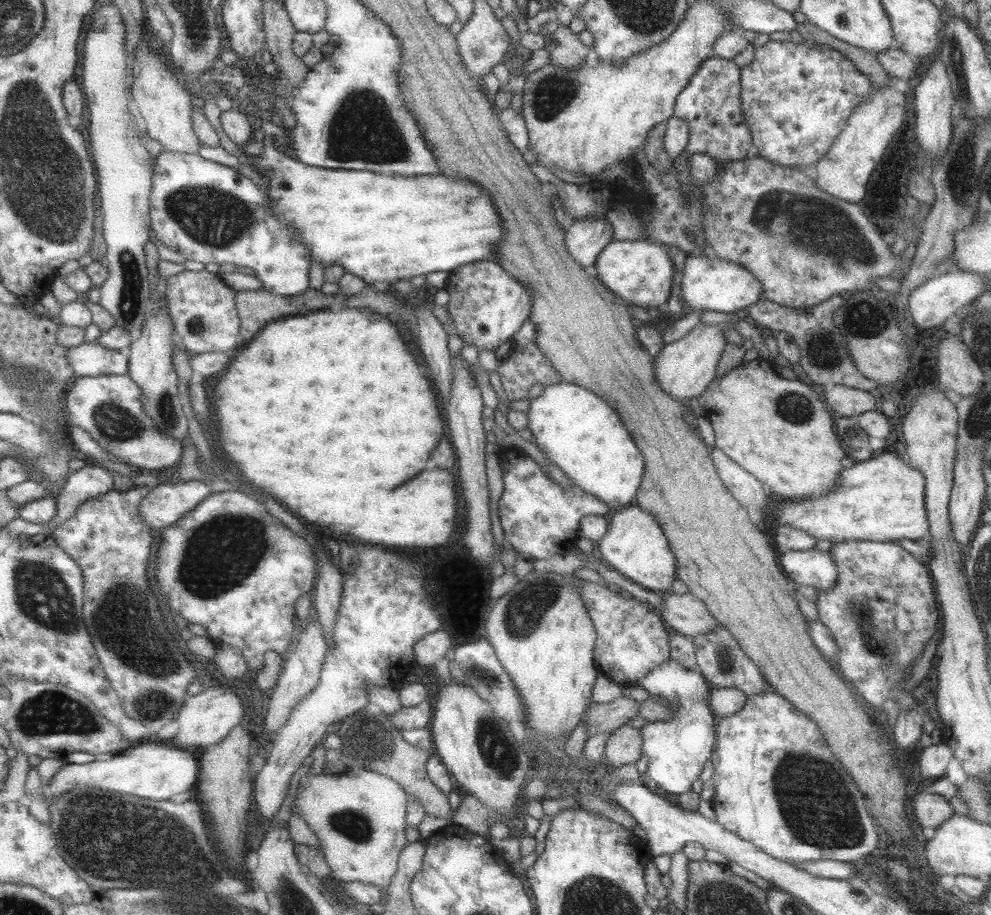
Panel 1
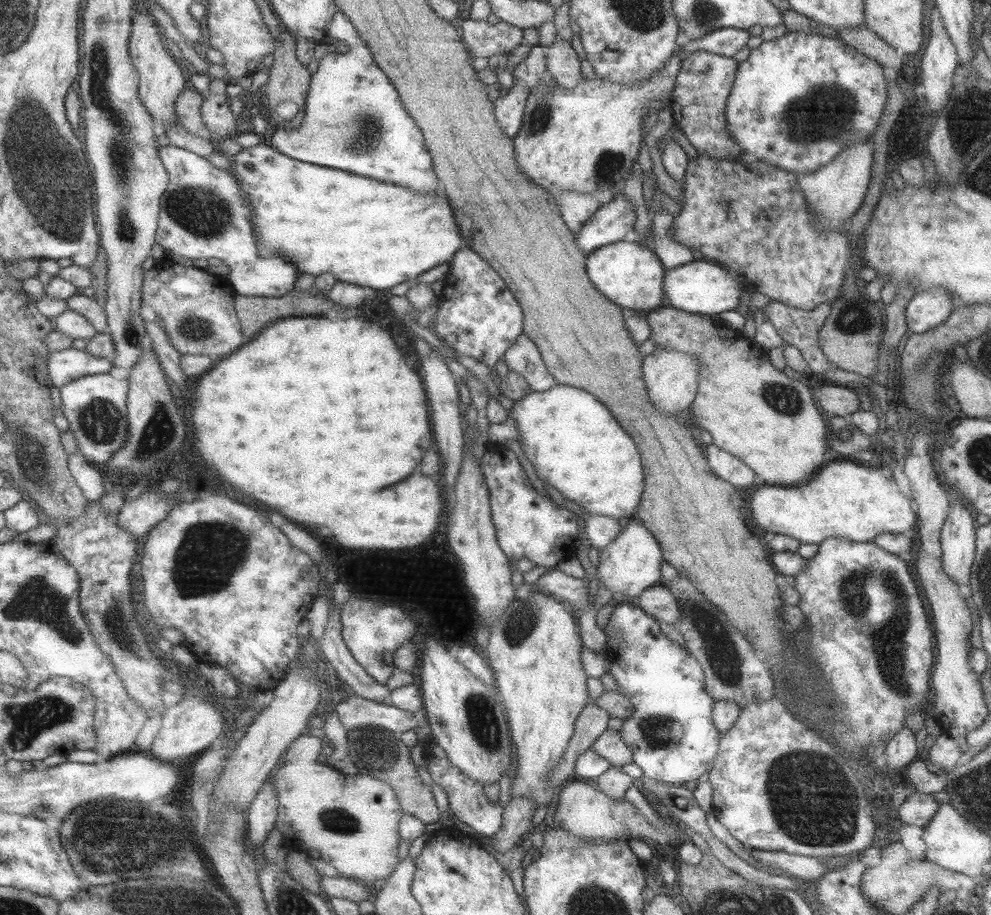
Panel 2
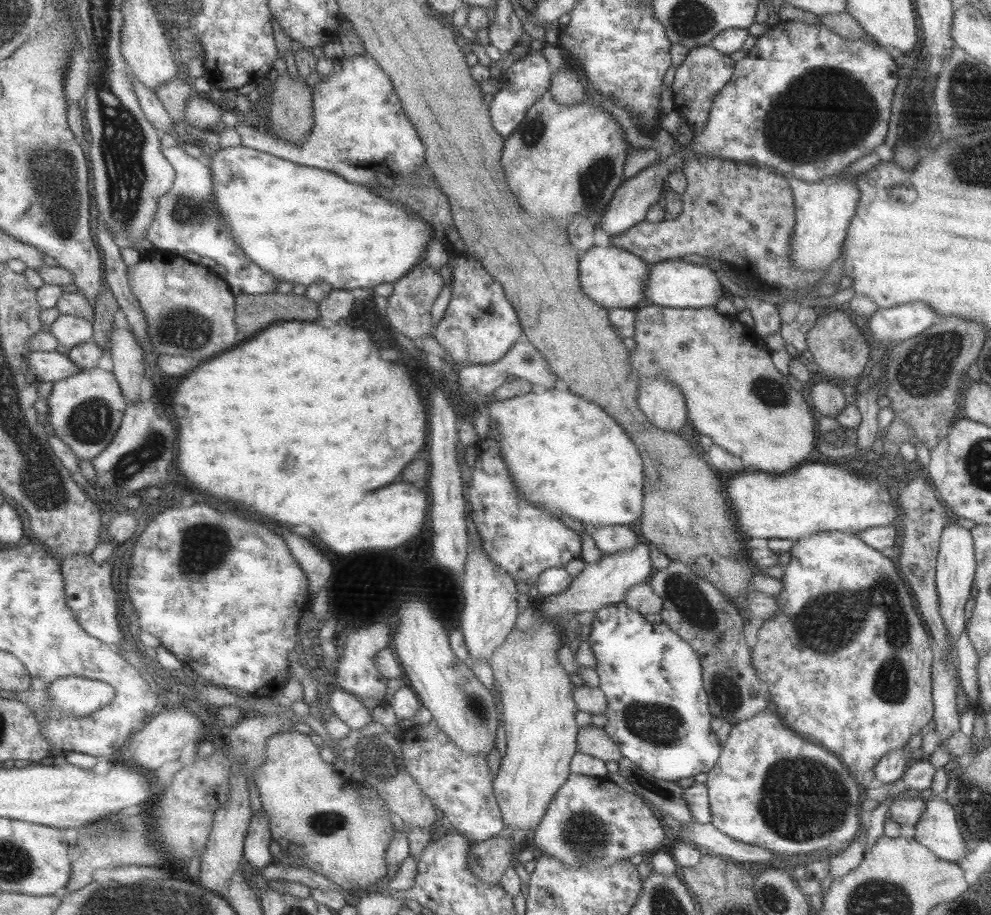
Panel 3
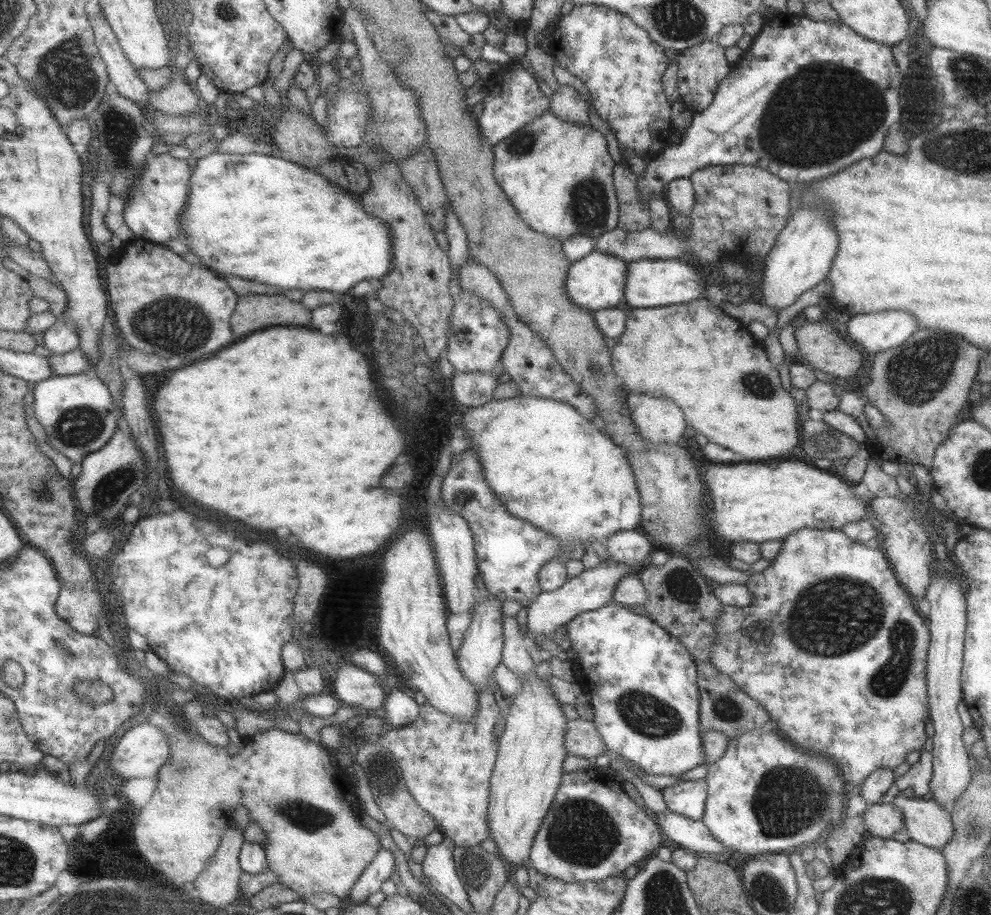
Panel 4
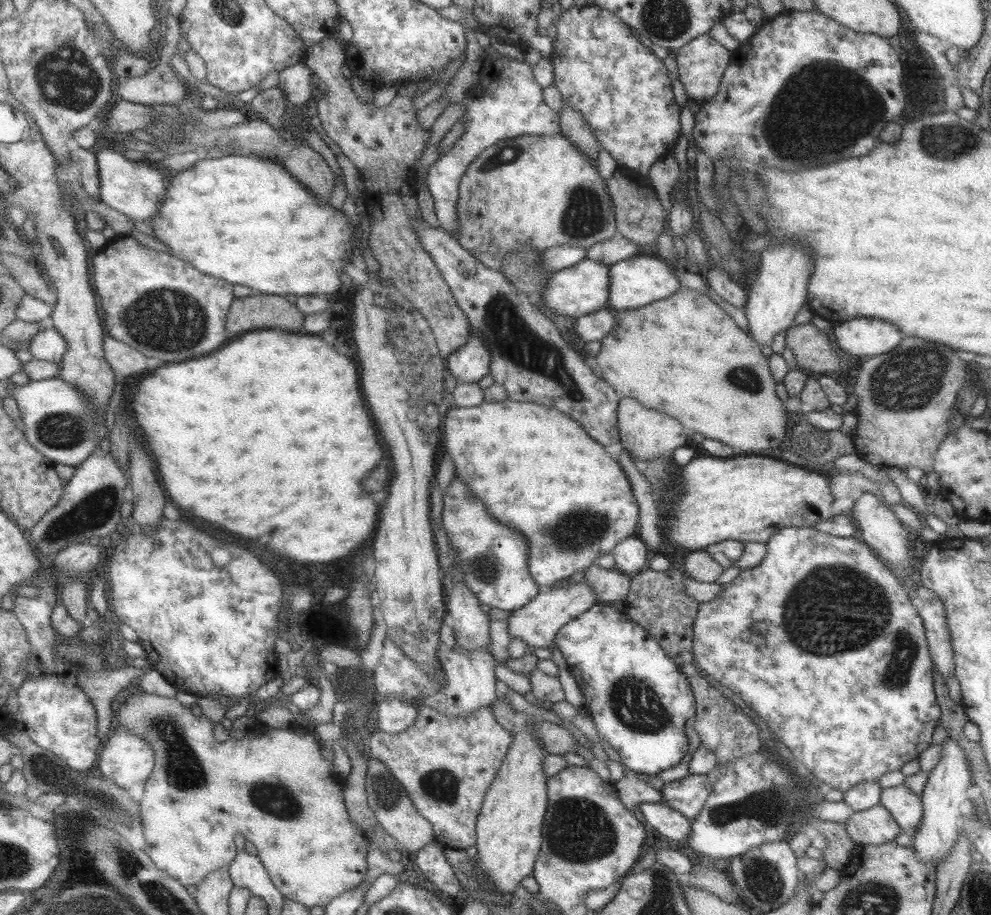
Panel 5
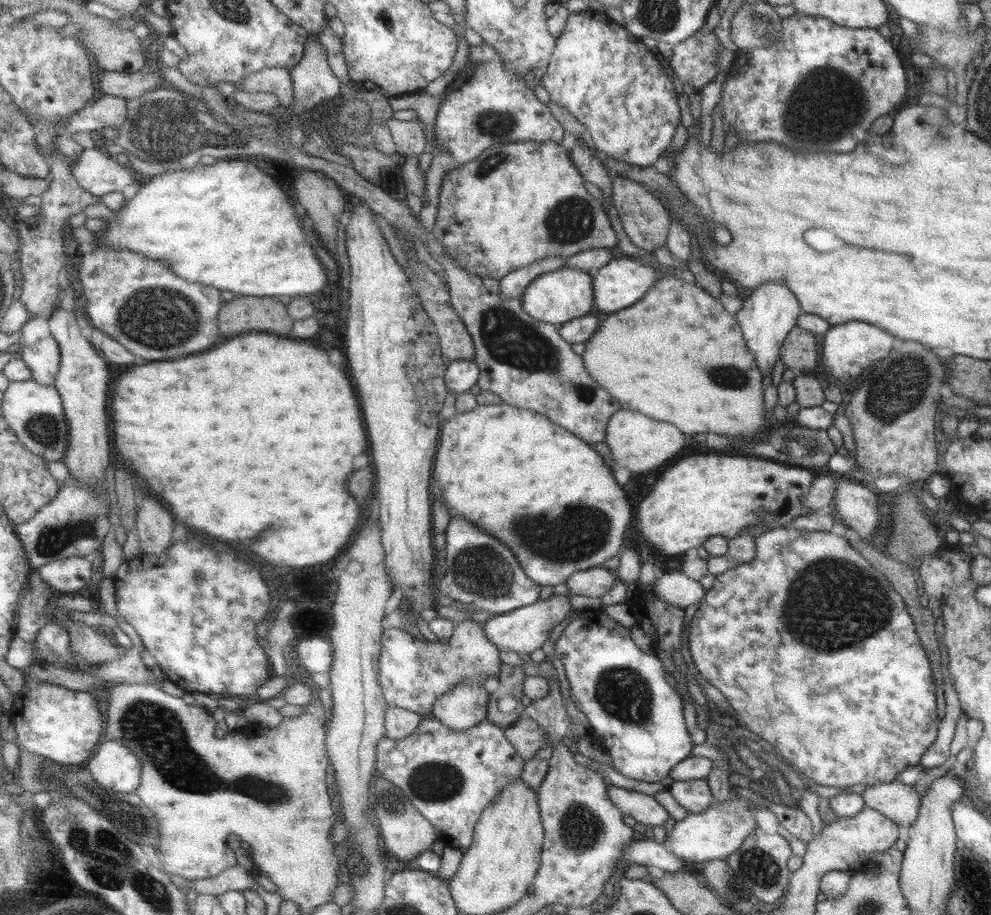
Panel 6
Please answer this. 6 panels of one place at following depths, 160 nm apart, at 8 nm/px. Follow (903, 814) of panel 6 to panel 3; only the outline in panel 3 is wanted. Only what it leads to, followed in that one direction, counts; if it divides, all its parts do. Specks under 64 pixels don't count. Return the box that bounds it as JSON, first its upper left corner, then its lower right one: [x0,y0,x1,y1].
[912,797,971,864]

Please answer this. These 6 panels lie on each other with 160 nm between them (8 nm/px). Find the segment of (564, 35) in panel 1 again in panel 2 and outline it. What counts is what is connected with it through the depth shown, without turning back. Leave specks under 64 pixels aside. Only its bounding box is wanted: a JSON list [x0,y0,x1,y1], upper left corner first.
[545,38,583,88]

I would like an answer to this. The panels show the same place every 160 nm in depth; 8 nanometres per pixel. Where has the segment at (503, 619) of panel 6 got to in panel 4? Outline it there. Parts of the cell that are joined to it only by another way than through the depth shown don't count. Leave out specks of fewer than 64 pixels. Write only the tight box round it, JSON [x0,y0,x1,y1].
[526,561,632,637]

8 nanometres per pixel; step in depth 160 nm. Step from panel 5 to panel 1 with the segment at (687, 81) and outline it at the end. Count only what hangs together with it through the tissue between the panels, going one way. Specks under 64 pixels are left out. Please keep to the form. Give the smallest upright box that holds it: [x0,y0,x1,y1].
[672,56,750,163]

